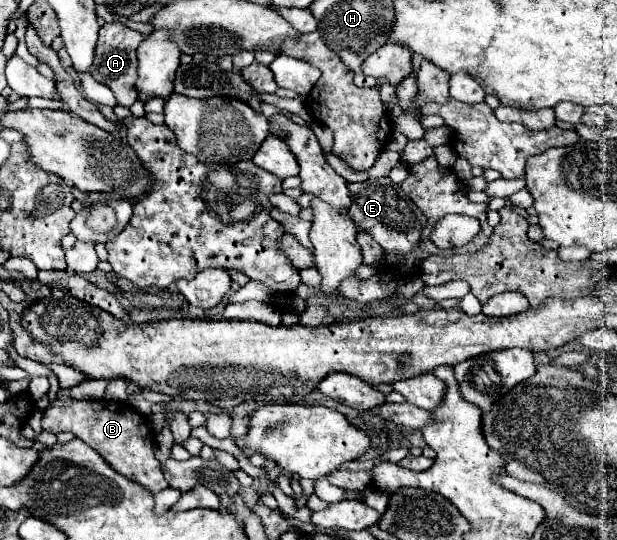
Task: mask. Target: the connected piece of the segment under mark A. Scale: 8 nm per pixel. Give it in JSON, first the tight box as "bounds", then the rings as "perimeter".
{"bounds":[92,23,144,107],"perimeter":[[[106,23],[100,27],[100,35],[98,35],[98,43],[96,43],[96,53],[94,53],[94,63],[92,63],[92,77],[98,83],[104,83],[112,89],[118,105],[122,107],[130,107],[136,99],[138,93],[134,89],[136,83],[136,73],[138,73],[138,59],[136,59],[136,49],[138,45],[144,41],[144,35],[140,35],[138,31],[126,27],[124,23]]]}

